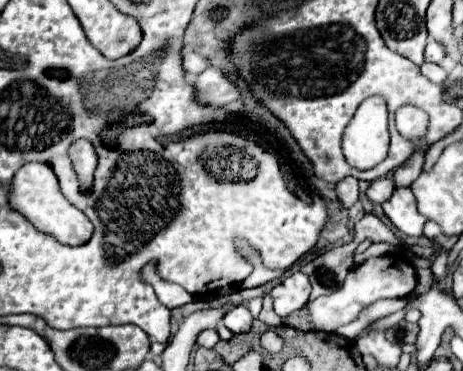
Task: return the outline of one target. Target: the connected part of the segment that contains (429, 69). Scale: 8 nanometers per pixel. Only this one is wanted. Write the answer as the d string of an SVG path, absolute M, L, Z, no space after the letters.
M429 62L421 64L419 70L421 70L421 74L423 74L427 80L431 80L433 84L441 84L441 82L445 80L445 76L447 76L447 72L445 72L441 66L437 66L437 64L429 64Z

